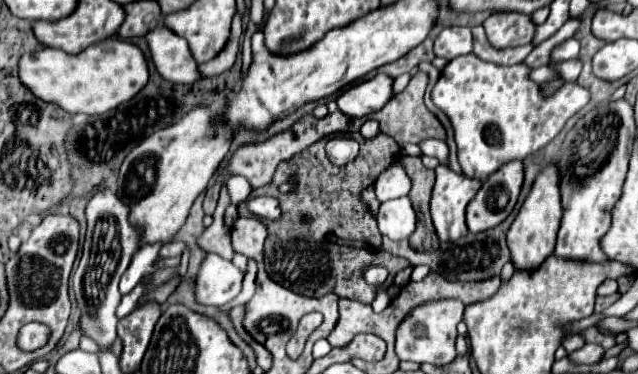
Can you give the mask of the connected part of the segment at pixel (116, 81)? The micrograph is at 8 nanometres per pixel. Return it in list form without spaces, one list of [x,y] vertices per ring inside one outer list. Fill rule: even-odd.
[[[105,39],[101,43],[87,47],[79,55],[69,55],[61,49],[49,49],[49,47],[39,49],[35,53],[27,53],[21,57],[19,73],[23,85],[27,85],[31,93],[35,93],[39,99],[57,103],[61,109],[69,113],[87,113],[87,115],[103,115],[111,109],[117,109],[121,103],[131,101],[131,97],[135,97],[149,81],[149,65],[143,51],[137,45],[123,39]]]

